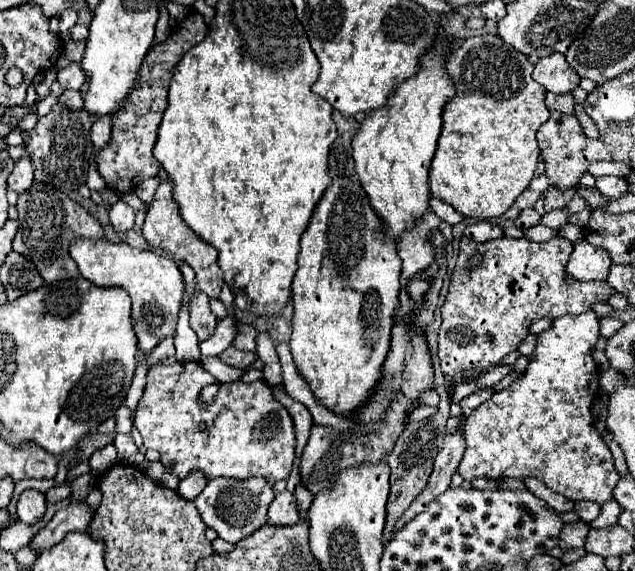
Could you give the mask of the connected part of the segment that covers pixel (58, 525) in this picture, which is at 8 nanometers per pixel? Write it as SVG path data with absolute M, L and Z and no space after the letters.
M69 505L57 511L57 515L53 515L53 519L39 529L39 533L31 539L29 547L39 555L45 549L55 547L67 533L87 531L91 517L93 515L87 505Z

